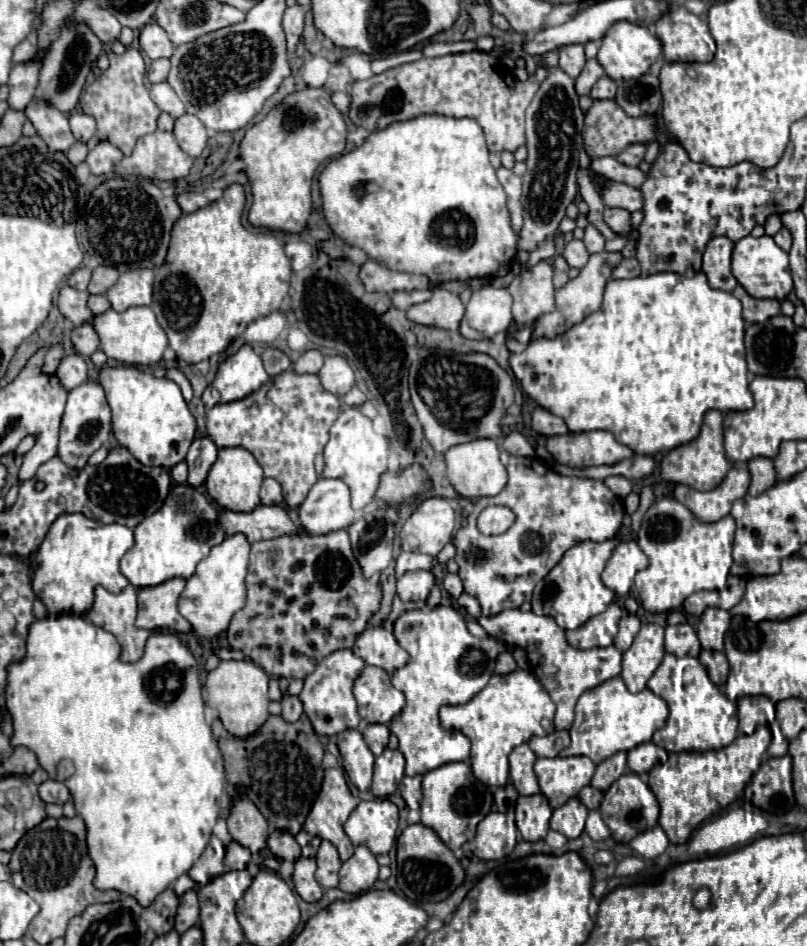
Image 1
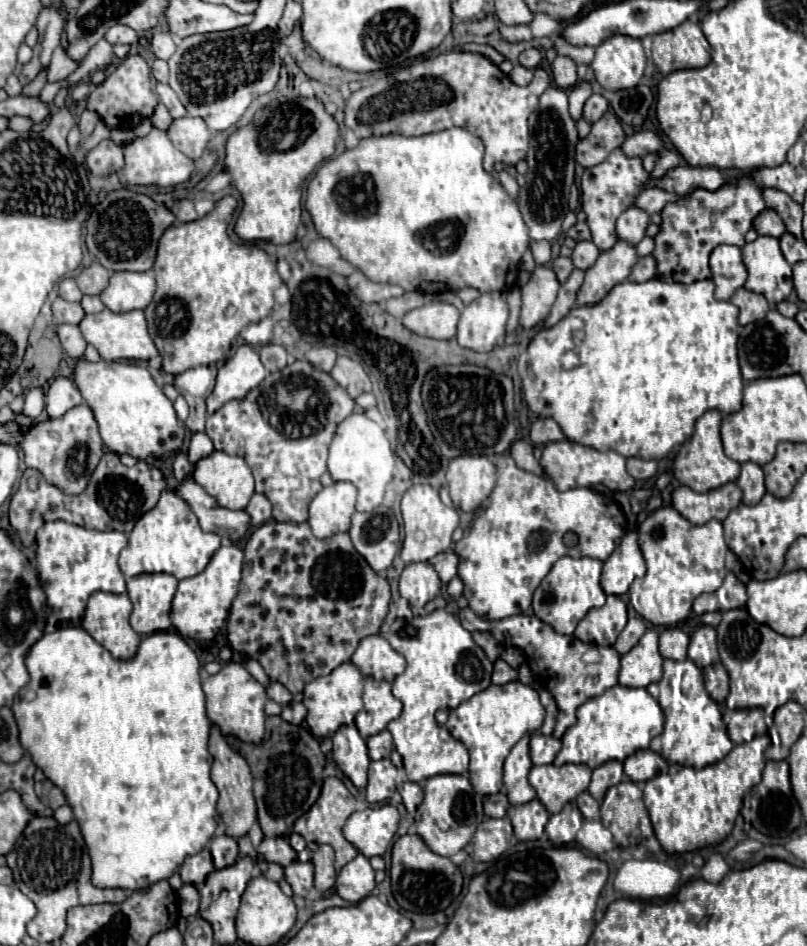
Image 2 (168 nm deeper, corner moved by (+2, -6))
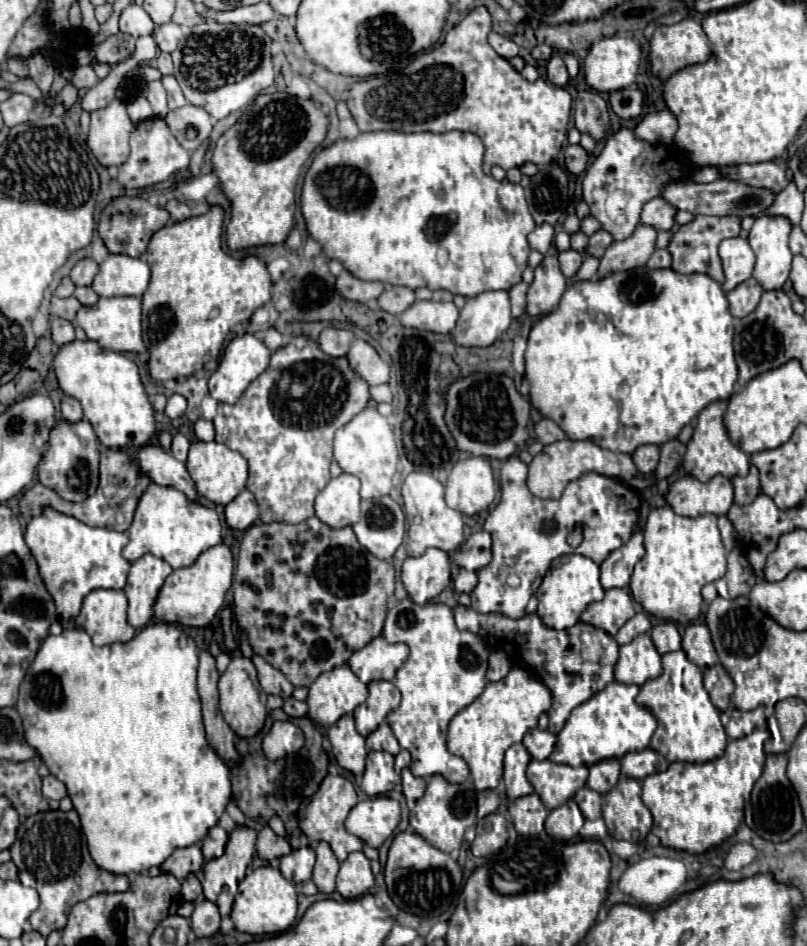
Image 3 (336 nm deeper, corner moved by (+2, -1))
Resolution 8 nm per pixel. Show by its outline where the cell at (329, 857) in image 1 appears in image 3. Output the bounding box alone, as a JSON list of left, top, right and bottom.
[312,841,338,893]

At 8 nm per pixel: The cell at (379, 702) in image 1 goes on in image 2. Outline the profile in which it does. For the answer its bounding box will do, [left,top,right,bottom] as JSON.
[356,678,402,738]

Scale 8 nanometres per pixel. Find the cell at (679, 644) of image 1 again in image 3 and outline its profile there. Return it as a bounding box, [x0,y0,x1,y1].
[650,623,682,655]

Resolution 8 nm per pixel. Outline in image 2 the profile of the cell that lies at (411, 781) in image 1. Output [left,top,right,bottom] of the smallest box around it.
[400,782,424,814]

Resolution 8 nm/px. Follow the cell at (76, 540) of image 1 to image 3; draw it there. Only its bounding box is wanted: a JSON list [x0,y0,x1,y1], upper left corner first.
[24,509,130,621]

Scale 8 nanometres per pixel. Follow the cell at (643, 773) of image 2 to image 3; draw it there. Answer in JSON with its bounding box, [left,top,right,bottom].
[620,749,668,779]

